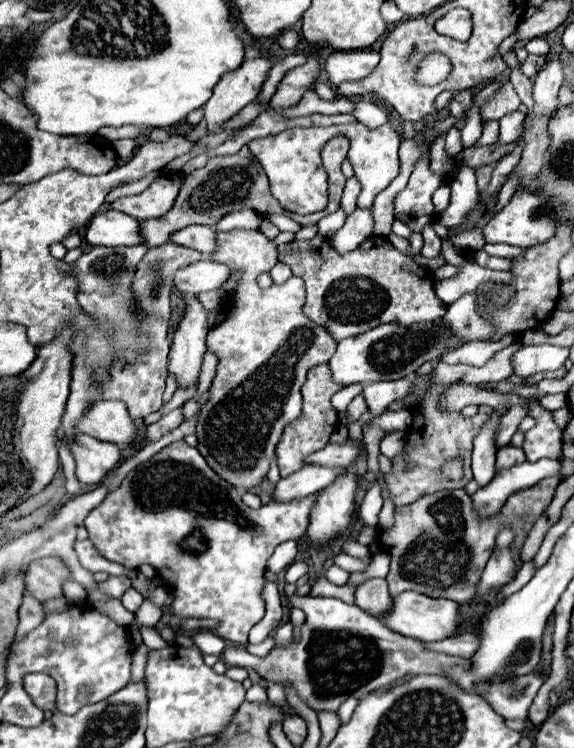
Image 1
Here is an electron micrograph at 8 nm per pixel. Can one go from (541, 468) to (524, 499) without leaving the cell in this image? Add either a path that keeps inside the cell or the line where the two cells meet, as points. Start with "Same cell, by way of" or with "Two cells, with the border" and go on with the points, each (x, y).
Two cells, with the border (489, 517), (497, 515), (503, 504), (509, 499), (509, 496), (512, 496), (515, 492), (535, 486), (535, 484), (538, 484), (546, 477), (560, 475)

